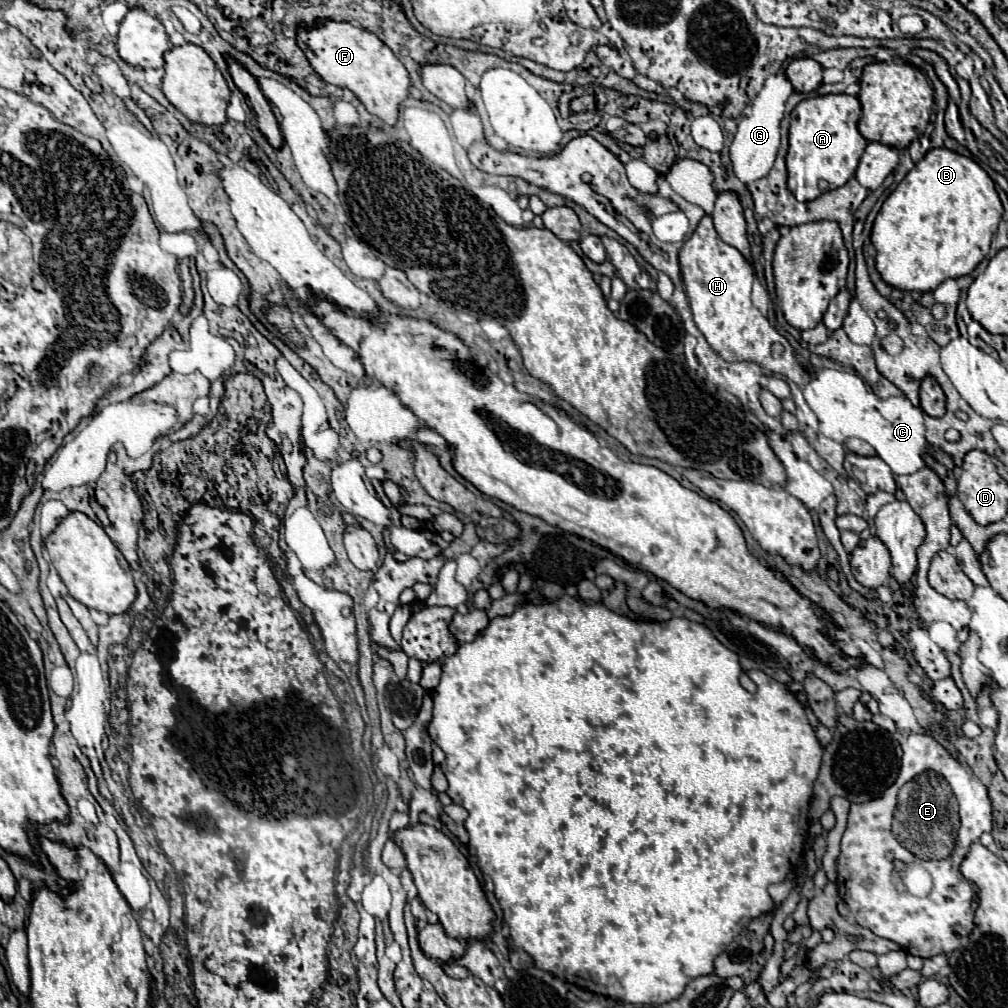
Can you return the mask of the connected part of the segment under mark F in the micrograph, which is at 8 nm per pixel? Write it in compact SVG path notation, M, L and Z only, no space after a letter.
M319 20L317 28L299 30L297 44L309 58L313 70L325 82L349 88L373 116L381 118L389 126L397 124L399 104L411 92L411 78L397 56L375 34L355 28L349 22Z

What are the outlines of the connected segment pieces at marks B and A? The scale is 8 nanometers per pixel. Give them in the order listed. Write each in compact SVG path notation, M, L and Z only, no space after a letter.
M947 148L929 150L901 184L883 202L873 230L871 242L875 248L875 268L883 282L907 292L933 292L943 280L971 274L977 264L989 254L991 238L997 232L1003 206L997 196L993 180L971 158L965 158Z
M827 94L827 96L813 96L807 100L801 100L795 110L791 112L791 128L789 128L789 152L787 152L787 172L789 172L789 190L799 202L815 200L821 190L817 188L819 180L829 182L829 190L835 190L843 186L857 170L859 158L867 146L867 140L859 134L857 124L861 116L861 104L857 96L849 94Z

